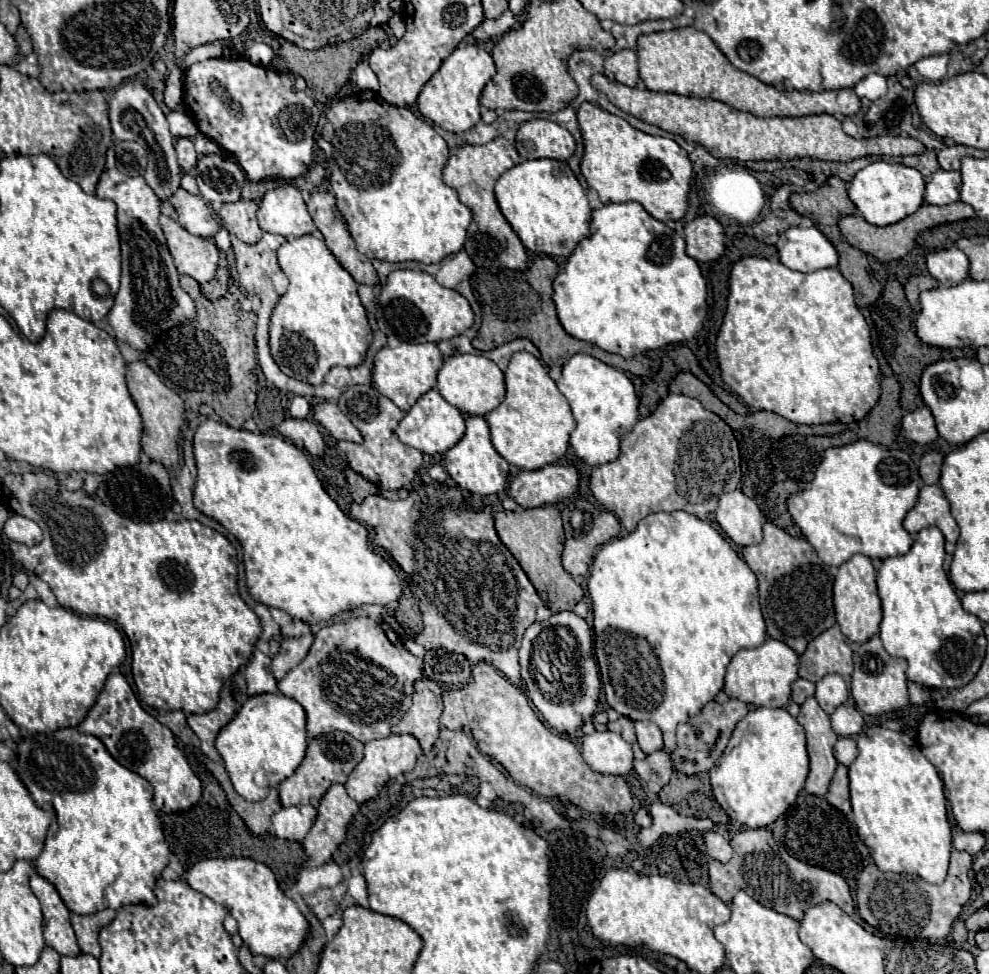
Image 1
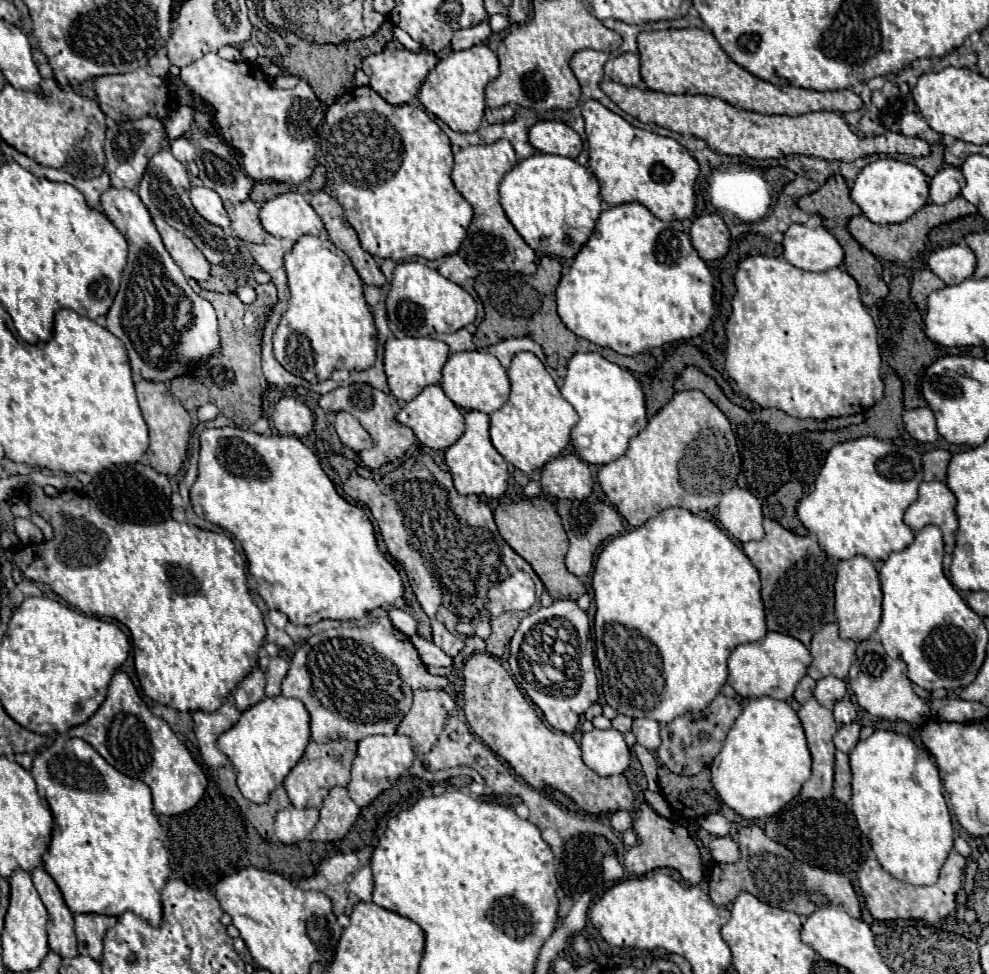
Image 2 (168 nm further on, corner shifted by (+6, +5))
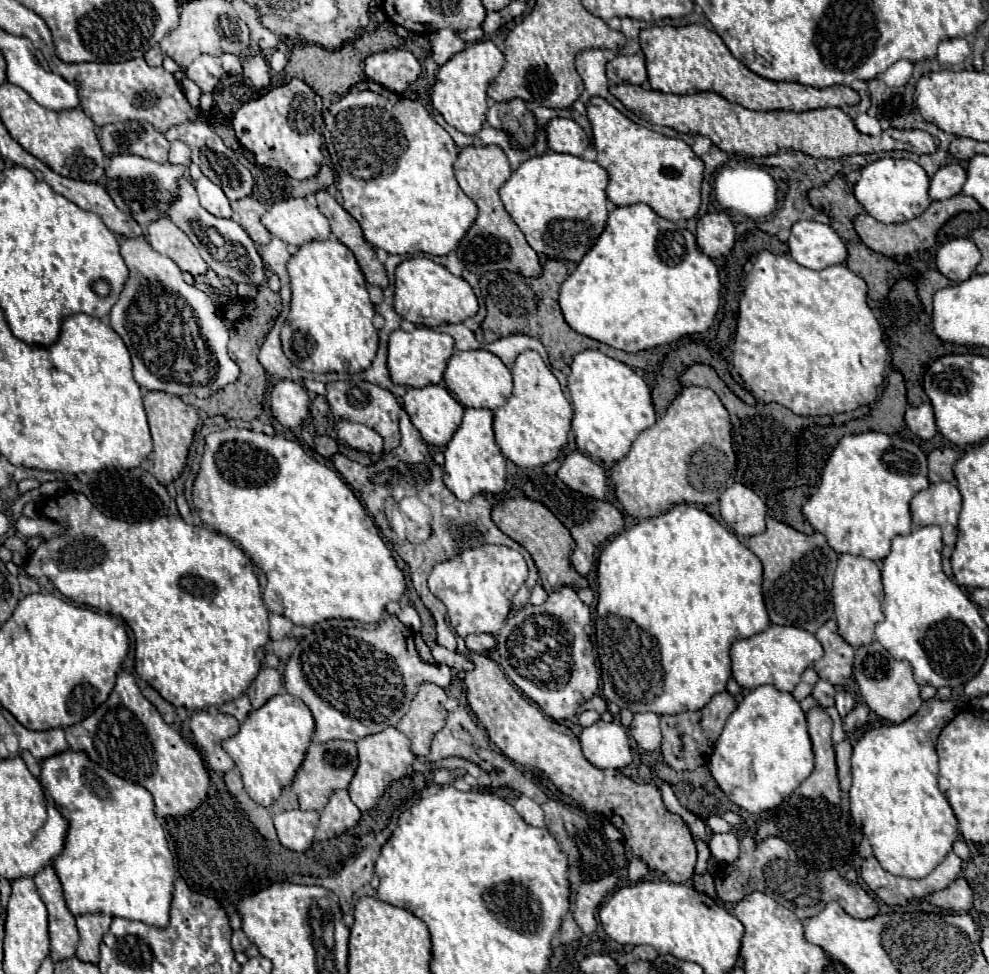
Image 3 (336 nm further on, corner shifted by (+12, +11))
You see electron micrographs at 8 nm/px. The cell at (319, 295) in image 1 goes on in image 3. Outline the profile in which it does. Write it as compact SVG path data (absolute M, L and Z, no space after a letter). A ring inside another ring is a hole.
M338 240L326 242L306 242L298 248L298 252L290 258L288 274L292 282L292 308L286 330L282 330L282 348L288 360L308 372L348 372L356 374L366 370L378 350L378 330L374 328L374 304L368 298L364 274L356 262L356 256L348 246Z

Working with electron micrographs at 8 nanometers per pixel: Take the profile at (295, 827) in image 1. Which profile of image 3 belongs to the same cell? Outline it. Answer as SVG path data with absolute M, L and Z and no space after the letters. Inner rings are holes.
M288 810L274 818L274 826L280 838L280 844L294 852L306 852L314 842L314 832L318 826L318 812Z

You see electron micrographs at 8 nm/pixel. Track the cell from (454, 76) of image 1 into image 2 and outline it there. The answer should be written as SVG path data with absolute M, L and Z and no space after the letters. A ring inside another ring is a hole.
M476 44L466 50L448 52L428 72L418 92L418 100L426 108L426 112L432 112L436 118L446 122L452 130L476 132L480 128L480 122L484 118L484 108L486 108L484 88L496 76L498 76L498 58L488 46Z

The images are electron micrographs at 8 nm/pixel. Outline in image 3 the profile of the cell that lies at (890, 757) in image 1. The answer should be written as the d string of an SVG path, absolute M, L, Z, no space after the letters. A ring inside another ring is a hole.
M938 698L923 702L920 710L904 720L902 724L890 724L868 730L854 746L852 754L852 788L850 788L850 808L854 822L866 834L876 860L894 876L906 878L924 878L928 876L952 850L952 844L958 840L958 820L938 790L938 756L936 740L940 730L950 722L964 704L958 700L942 702Z

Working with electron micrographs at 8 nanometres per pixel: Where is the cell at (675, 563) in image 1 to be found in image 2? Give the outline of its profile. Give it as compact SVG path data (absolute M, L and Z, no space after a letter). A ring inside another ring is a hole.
M666 508L658 516L650 518L644 522L640 528L634 528L630 532L618 534L610 538L602 552L596 558L594 564L594 576L592 576L592 590L594 590L594 602L596 602L596 618L594 618L594 632L596 632L596 660L600 668L600 678L602 678L602 690L606 696L608 706L618 710L620 714L628 718L654 718L660 724L668 724L680 714L688 712L700 712L716 694L720 688L726 684L726 660L738 644L746 642L756 642L764 638L766 634L766 620L764 620L764 606L760 598L760 576L748 556L710 520L704 520L684 508ZM680 614L712 614L712 634L680 634Z

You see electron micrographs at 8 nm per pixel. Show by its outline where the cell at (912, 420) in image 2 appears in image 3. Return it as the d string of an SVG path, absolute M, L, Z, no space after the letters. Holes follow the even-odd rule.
M922 404L922 406L908 406L906 410L906 424L908 428L922 440L930 440L936 436L936 420L934 420L934 410L932 404Z

